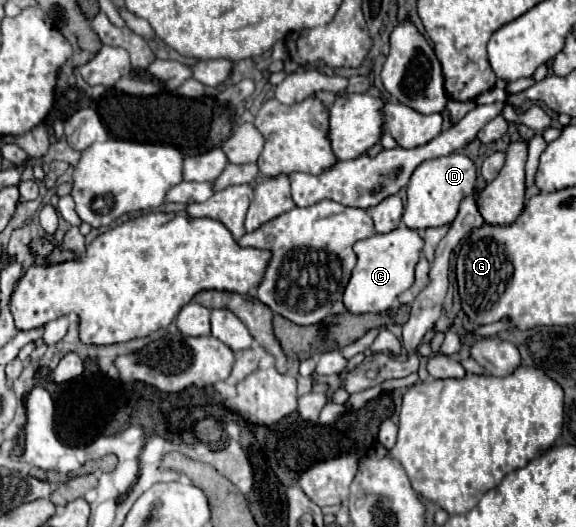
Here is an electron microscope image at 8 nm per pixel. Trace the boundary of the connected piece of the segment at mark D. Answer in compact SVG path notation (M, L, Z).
M458 152L422 162L414 170L408 182L408 200L406 200L402 222L414 230L426 230L426 228L450 224L458 214L460 202L474 192L476 178L478 176L476 176L474 162Z

